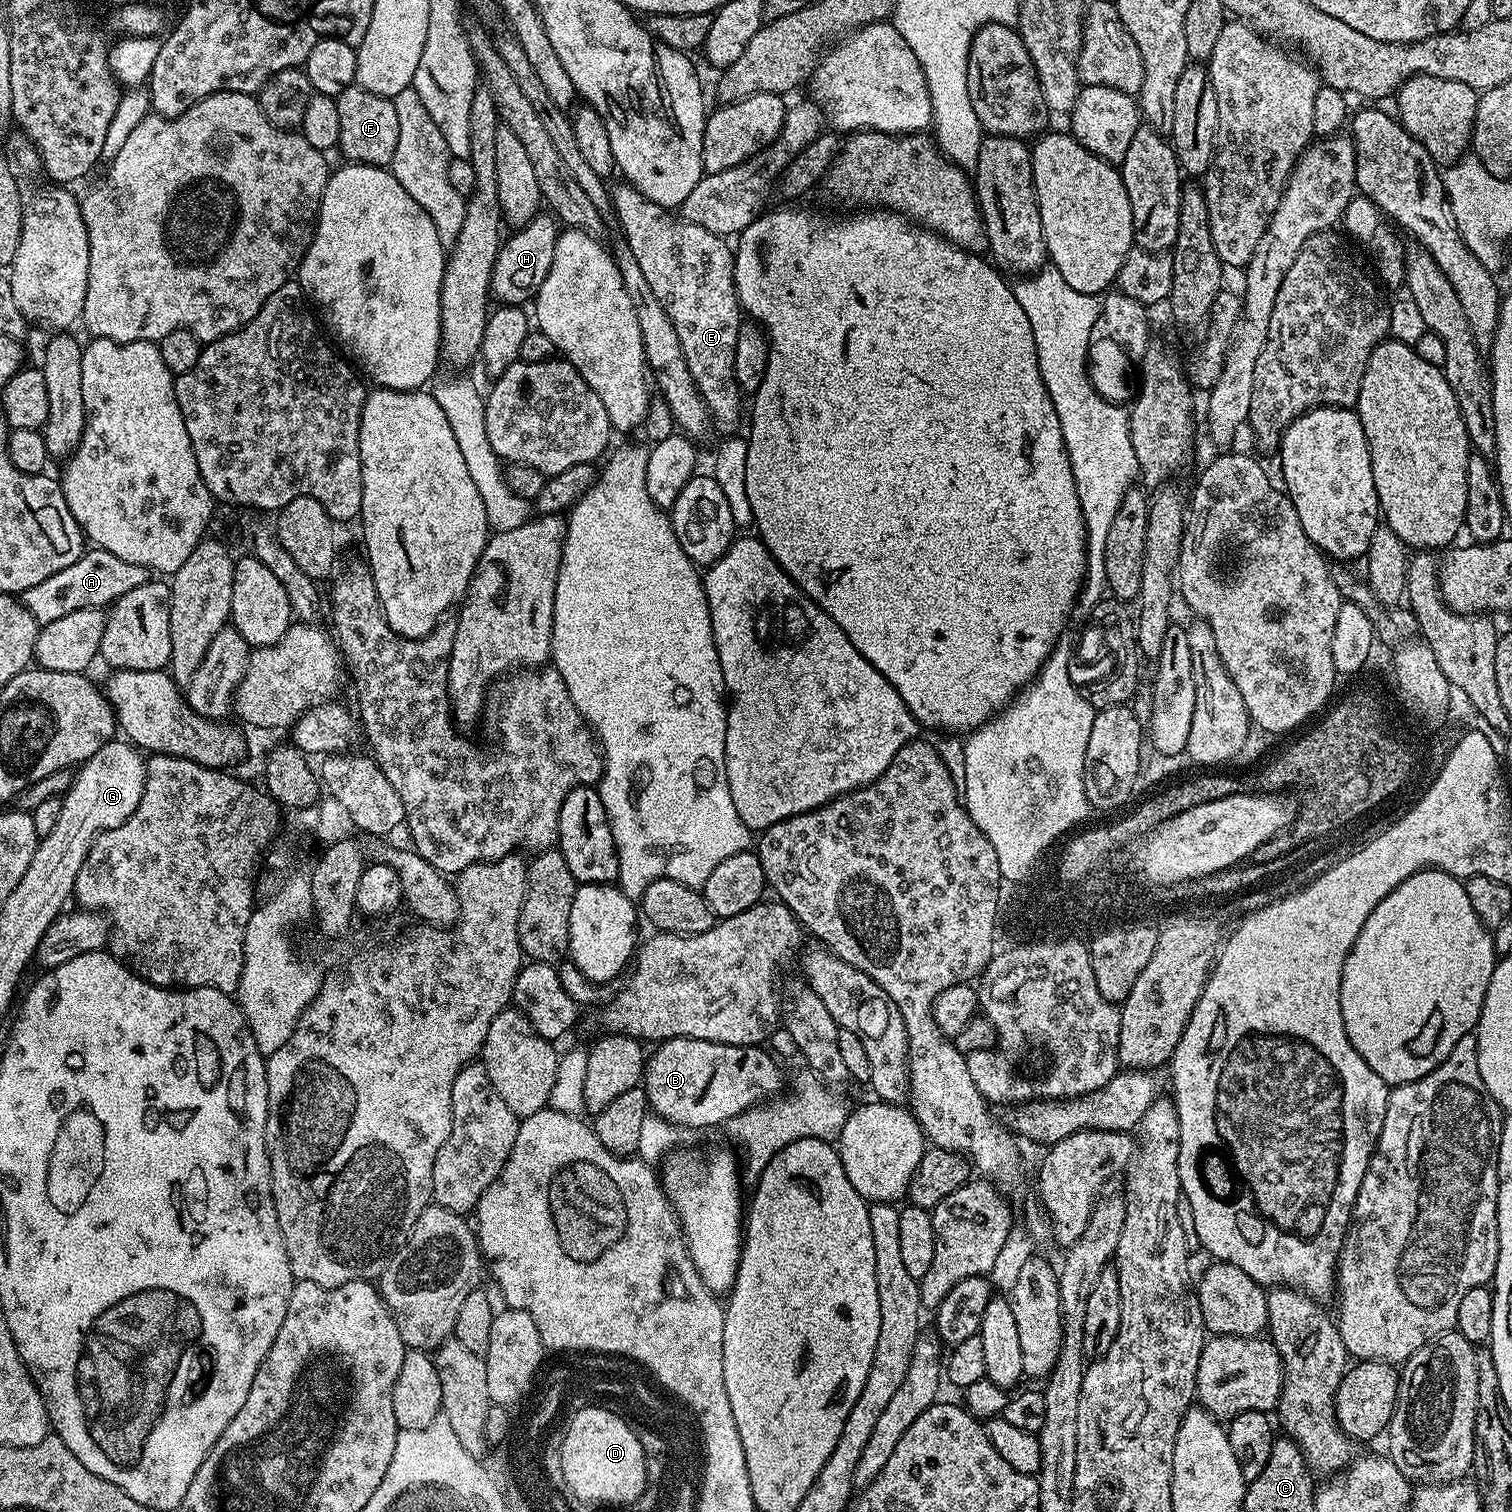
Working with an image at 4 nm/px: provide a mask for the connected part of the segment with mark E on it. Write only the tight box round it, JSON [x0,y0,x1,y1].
[611,182,742,429]

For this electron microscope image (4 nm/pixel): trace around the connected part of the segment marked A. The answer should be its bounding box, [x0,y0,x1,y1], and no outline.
[22,547,149,626]

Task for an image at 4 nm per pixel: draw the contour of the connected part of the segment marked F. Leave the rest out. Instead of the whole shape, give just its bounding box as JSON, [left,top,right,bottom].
[334,83,398,165]

